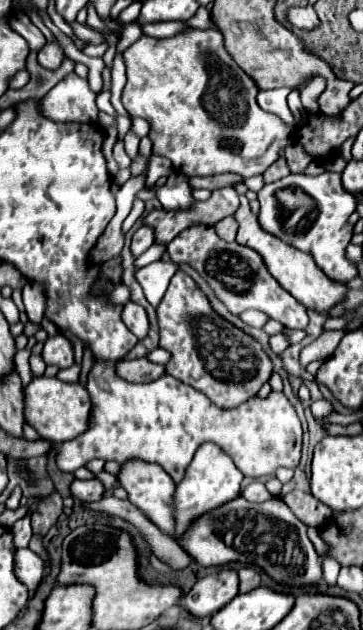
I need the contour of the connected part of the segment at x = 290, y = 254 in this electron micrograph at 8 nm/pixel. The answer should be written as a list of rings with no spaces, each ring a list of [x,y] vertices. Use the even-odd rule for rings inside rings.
[[[245,195],[241,197],[241,205],[239,211],[235,213],[235,221],[239,223],[239,231],[237,231],[237,243],[245,245],[253,251],[257,251],[261,255],[261,259],[267,263],[267,271],[277,279],[277,283],[289,291],[295,299],[299,299],[299,303],[303,303],[307,309],[313,311],[329,311],[335,303],[339,303],[339,299],[347,293],[345,285],[331,281],[319,267],[317,263],[311,259],[309,253],[303,253],[287,243],[283,243],[281,239],[277,239],[275,235],[267,233],[261,229],[257,215],[251,213],[249,203],[245,199]]]

